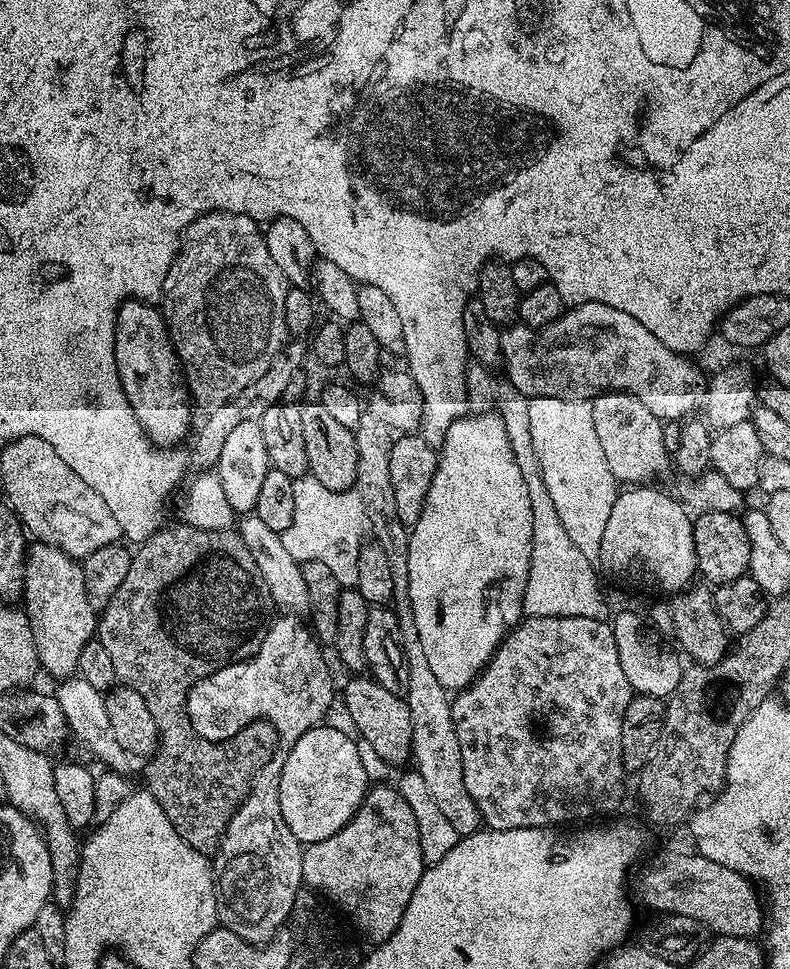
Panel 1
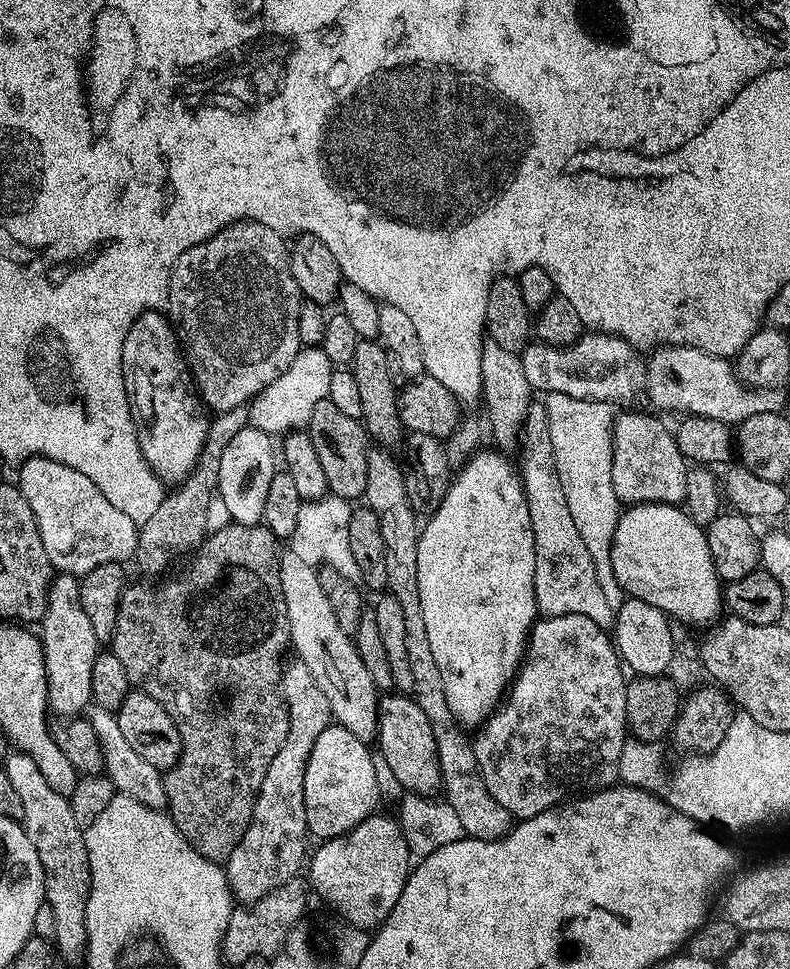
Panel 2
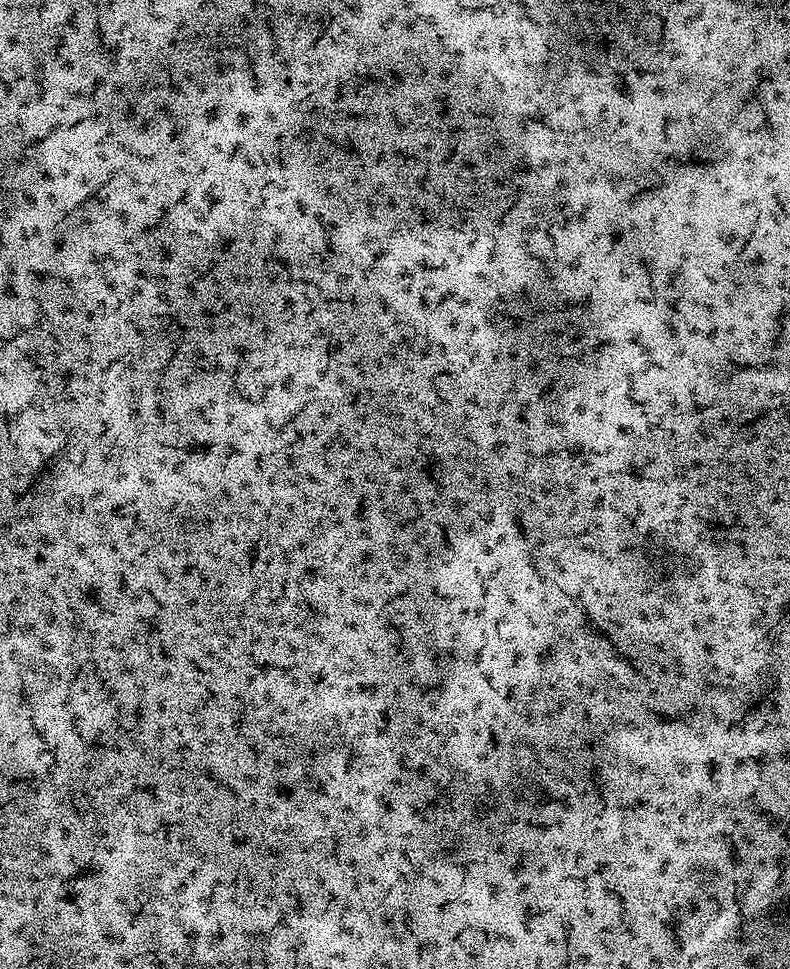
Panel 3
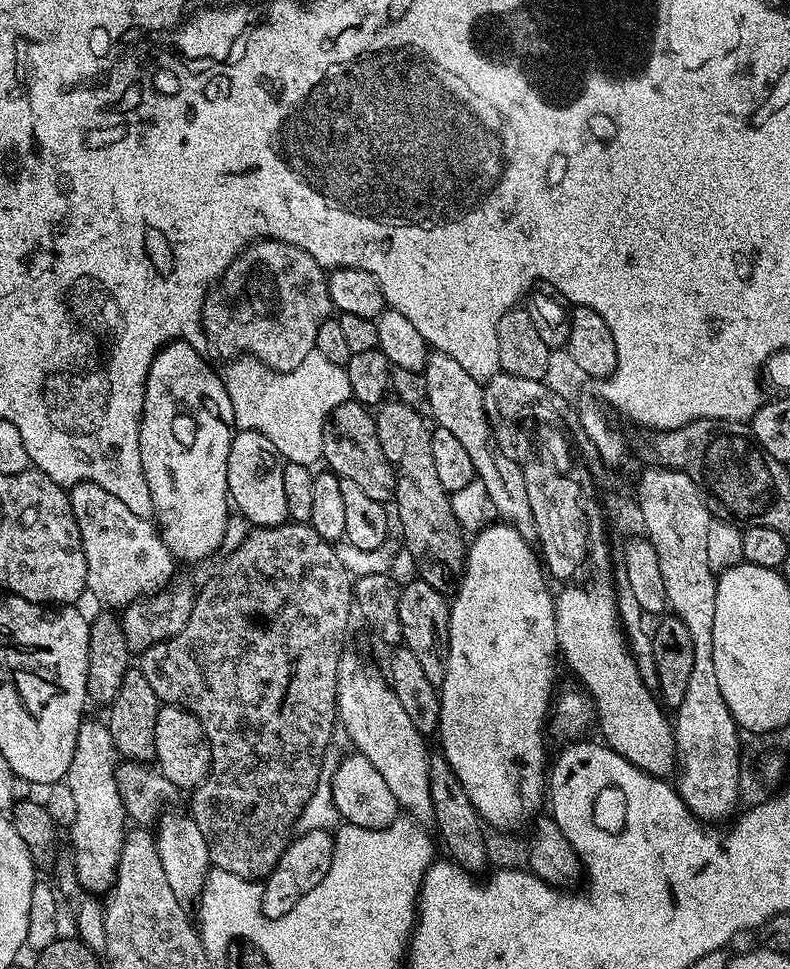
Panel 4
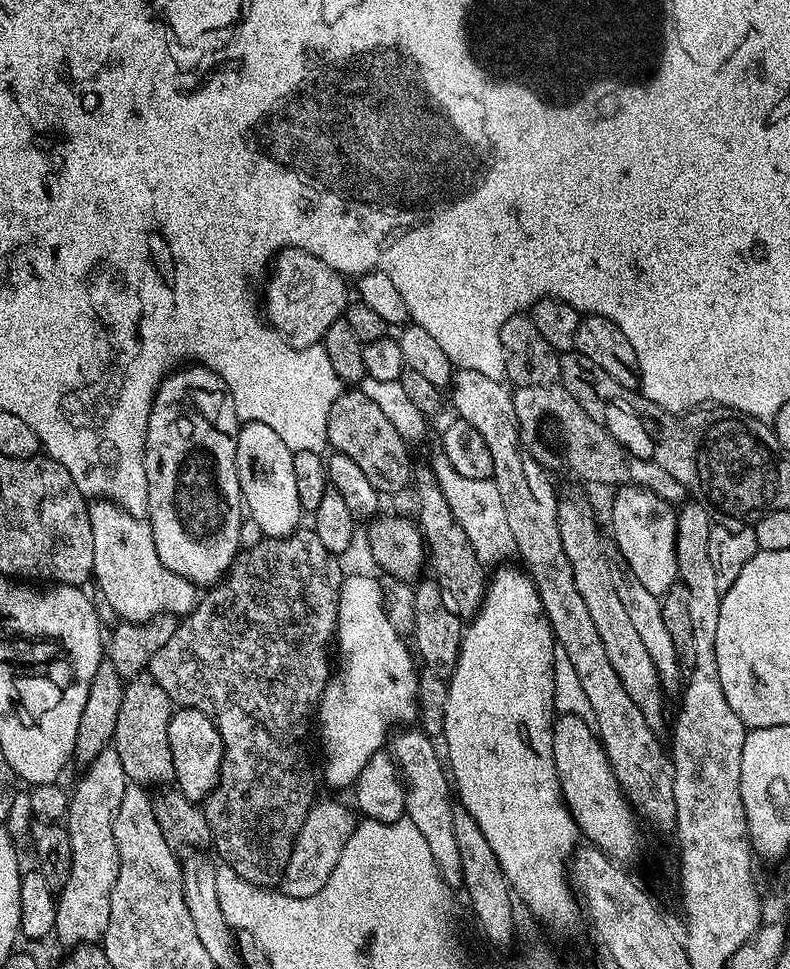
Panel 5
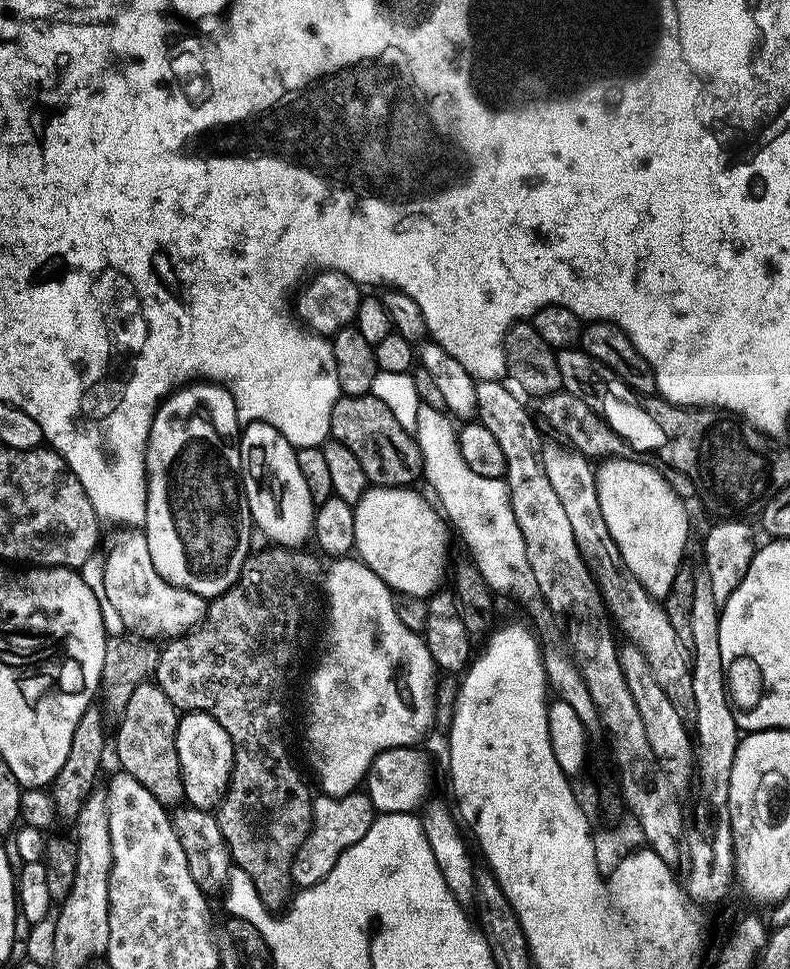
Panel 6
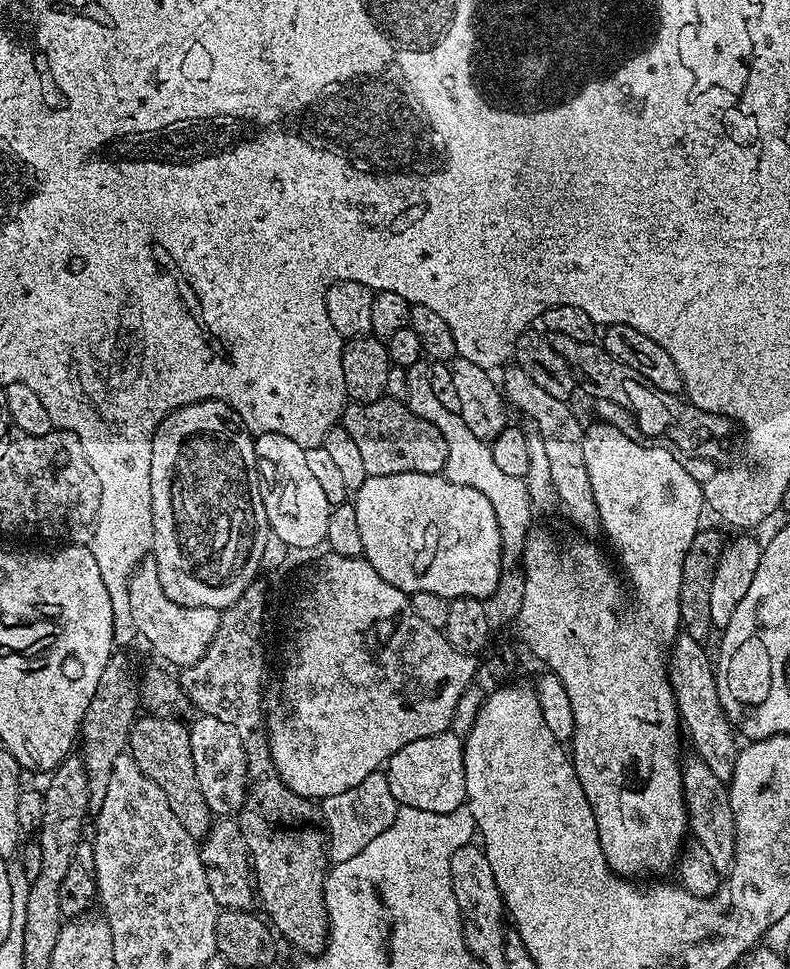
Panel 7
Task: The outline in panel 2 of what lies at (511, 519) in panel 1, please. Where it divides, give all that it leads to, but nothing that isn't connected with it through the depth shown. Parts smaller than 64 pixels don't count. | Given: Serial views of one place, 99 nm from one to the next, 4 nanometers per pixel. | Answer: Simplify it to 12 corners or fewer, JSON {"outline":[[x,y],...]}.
{"outline":[[473,451],[418,542],[426,639],[483,725],[538,619],[505,453]]}

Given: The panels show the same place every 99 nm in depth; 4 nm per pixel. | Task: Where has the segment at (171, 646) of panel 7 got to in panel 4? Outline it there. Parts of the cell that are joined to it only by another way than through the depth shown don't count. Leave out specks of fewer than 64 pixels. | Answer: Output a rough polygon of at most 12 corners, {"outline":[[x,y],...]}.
{"outline":[[71,485],[89,593],[123,610],[168,587],[174,557],[147,515]]}

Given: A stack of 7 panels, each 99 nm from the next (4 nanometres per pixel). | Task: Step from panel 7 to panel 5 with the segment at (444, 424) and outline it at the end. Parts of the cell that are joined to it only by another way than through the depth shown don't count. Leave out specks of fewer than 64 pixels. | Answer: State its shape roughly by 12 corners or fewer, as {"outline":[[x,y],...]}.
{"outline":[[430,467],[481,564],[516,552],[496,482]]}

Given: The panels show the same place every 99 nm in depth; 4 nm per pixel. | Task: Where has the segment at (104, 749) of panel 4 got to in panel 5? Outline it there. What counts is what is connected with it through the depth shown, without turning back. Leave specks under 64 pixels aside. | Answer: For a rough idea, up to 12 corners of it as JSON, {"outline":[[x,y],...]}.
{"outline":[[115,747],[68,801],[72,865],[55,938],[95,944],[118,878],[114,818],[130,787]]}

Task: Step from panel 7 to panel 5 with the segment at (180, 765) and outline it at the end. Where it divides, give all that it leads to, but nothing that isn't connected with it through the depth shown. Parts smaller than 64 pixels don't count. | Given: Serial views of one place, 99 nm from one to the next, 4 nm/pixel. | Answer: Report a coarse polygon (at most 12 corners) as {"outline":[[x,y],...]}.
{"outline":[[151,674],[125,683],[112,744],[133,785],[175,781],[174,702]]}

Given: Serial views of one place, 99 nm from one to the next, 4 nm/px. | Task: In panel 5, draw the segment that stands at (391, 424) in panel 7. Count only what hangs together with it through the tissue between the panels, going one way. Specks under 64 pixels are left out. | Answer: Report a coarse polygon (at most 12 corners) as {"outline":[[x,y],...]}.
{"outline":[[341,391],[326,430],[376,492],[413,483],[410,444],[362,391]]}

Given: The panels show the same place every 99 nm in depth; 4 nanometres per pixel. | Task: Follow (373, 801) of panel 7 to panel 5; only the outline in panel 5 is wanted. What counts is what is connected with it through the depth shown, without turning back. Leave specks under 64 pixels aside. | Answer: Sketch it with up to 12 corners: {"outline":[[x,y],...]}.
{"outline":[[336,800],[313,803],[278,885],[318,894],[356,829]]}

